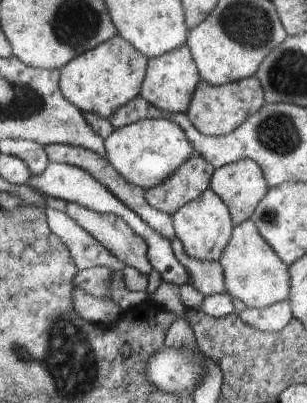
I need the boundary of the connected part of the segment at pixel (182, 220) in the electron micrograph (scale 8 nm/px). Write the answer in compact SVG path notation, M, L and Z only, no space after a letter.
M211 187L200 197L180 208L173 215L173 222L177 239L183 243L185 252L190 257L202 261L220 261L236 227L229 206Z

